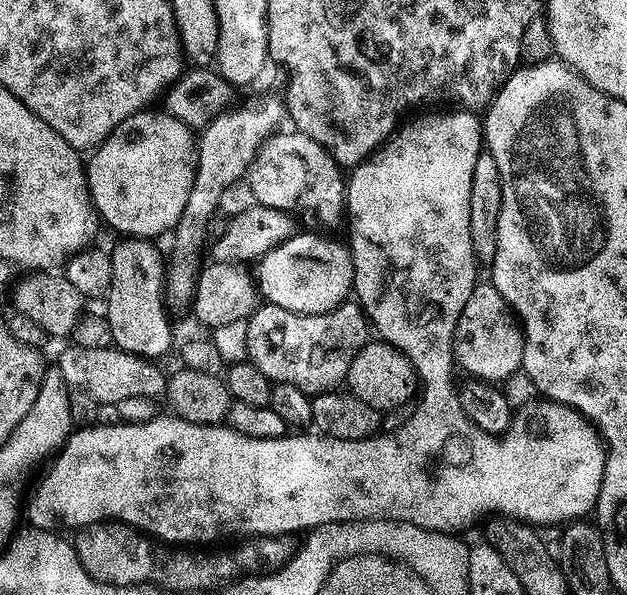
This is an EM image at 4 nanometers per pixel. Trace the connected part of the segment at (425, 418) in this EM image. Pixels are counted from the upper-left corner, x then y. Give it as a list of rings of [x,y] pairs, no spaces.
[[[450,109],[447,111],[450,111],[447,113],[447,115],[430,115],[434,113],[422,113],[419,114],[422,115],[419,117],[419,119],[411,118],[409,121],[403,122],[401,126],[399,126],[398,130],[395,131],[394,134],[391,135],[390,138],[387,139],[386,142],[383,143],[377,151],[374,152],[374,154],[370,155],[366,158],[366,160],[358,164],[357,167],[353,168],[353,170],[349,172],[348,178],[346,179],[346,201],[344,204],[344,211],[348,216],[348,219],[350,215],[350,239],[348,238],[348,246],[350,248],[350,256],[354,259],[354,285],[352,288],[353,294],[356,296],[356,302],[358,306],[361,307],[363,311],[365,311],[369,326],[373,328],[373,330],[374,327],[376,330],[378,330],[377,338],[381,340],[381,342],[391,343],[391,345],[394,346],[397,351],[404,353],[404,357],[408,357],[408,361],[414,367],[414,370],[418,373],[418,378],[422,386],[420,391],[420,398],[417,400],[417,403],[419,402],[418,408],[416,408],[415,411],[412,412],[411,415],[408,416],[407,419],[404,420],[398,428],[395,429],[395,431],[390,431],[387,433],[387,435],[385,435],[385,433],[379,433],[372,436],[371,439],[361,439],[360,441],[340,441],[336,437],[328,437],[327,435],[321,433],[313,433],[314,435],[306,435],[310,433],[287,433],[285,435],[281,435],[279,439],[253,439],[252,437],[242,435],[240,432],[235,431],[234,428],[229,425],[215,425],[213,423],[209,423],[208,425],[196,425],[192,421],[184,421],[183,419],[177,418],[170,413],[159,414],[158,418],[153,419],[152,421],[148,421],[147,423],[120,422],[116,425],[112,425],[111,427],[99,427],[97,425],[93,427],[83,427],[81,429],[75,430],[73,434],[71,434],[70,438],[66,440],[66,443],[62,446],[62,450],[59,451],[57,455],[53,456],[52,462],[49,464],[49,467],[51,466],[50,472],[48,472],[47,475],[43,477],[42,484],[40,484],[39,487],[34,491],[34,496],[32,496],[31,499],[29,496],[29,526],[34,529],[62,529],[58,527],[74,527],[73,529],[81,529],[83,527],[87,527],[88,525],[92,525],[93,523],[101,523],[103,521],[117,521],[120,523],[127,523],[129,527],[137,527],[139,531],[161,542],[169,543],[171,545],[214,545],[217,544],[214,543],[217,541],[217,539],[226,539],[229,537],[229,535],[238,535],[234,537],[278,537],[283,533],[286,533],[282,531],[303,531],[303,533],[306,533],[315,527],[321,527],[327,523],[351,523],[357,519],[391,519],[397,523],[411,523],[412,525],[423,527],[429,531],[442,531],[446,535],[452,535],[455,533],[463,533],[462,531],[468,530],[469,527],[477,521],[477,519],[483,518],[482,520],[485,520],[487,517],[505,517],[519,523],[528,523],[542,528],[550,527],[553,525],[553,523],[560,523],[559,525],[572,524],[575,521],[586,517],[586,514],[589,516],[591,512],[593,512],[594,507],[598,504],[600,481],[604,477],[606,449],[604,446],[604,440],[599,434],[597,427],[595,427],[594,424],[586,418],[586,416],[582,415],[581,412],[579,412],[575,407],[569,407],[564,403],[557,403],[553,399],[547,399],[545,397],[534,397],[523,403],[521,407],[517,408],[517,410],[511,414],[510,424],[508,425],[506,431],[498,434],[492,431],[485,431],[484,429],[480,429],[480,425],[476,425],[474,422],[472,422],[470,418],[466,416],[464,409],[460,405],[460,401],[458,400],[458,396],[456,394],[455,384],[452,385],[450,383],[442,383],[442,350],[444,350],[445,347],[447,350],[448,340],[451,338],[451,336],[453,336],[456,325],[460,321],[460,313],[464,309],[464,305],[468,305],[468,297],[472,297],[472,289],[474,288],[474,284],[479,282],[480,279],[480,275],[478,275],[480,265],[474,258],[474,250],[472,249],[472,235],[470,233],[470,226],[468,225],[468,197],[470,196],[472,169],[476,169],[476,157],[480,154],[483,154],[484,151],[484,127],[480,122],[479,116],[473,111],[464,111],[461,109]]]

